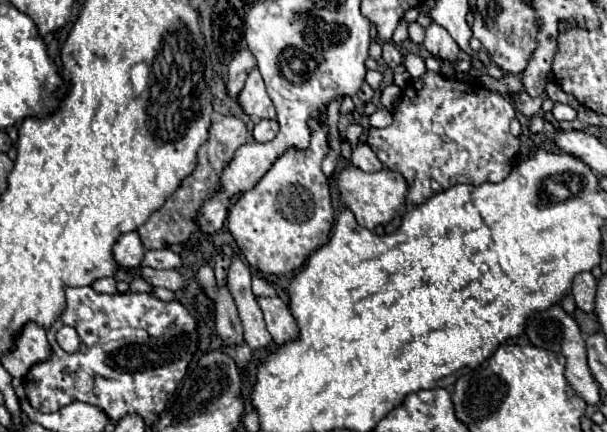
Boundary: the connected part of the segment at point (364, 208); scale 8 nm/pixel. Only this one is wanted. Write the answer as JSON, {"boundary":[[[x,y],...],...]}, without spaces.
{"boundary":[[[346,167],[336,175],[334,189],[340,195],[342,205],[352,209],[352,213],[356,215],[360,225],[374,231],[378,225],[388,225],[398,215],[400,207],[406,203],[408,183],[396,171],[382,169],[378,173],[364,173],[360,169],[356,169],[356,167]]]}

